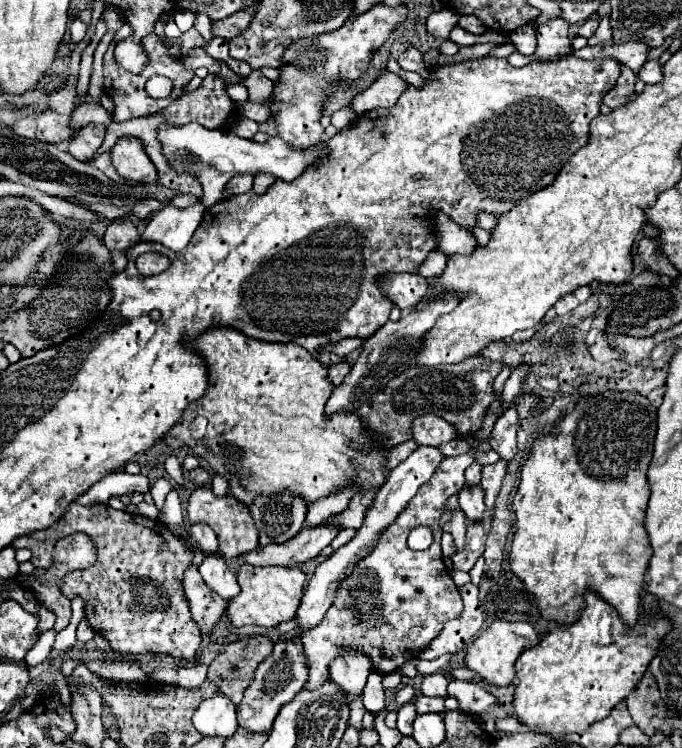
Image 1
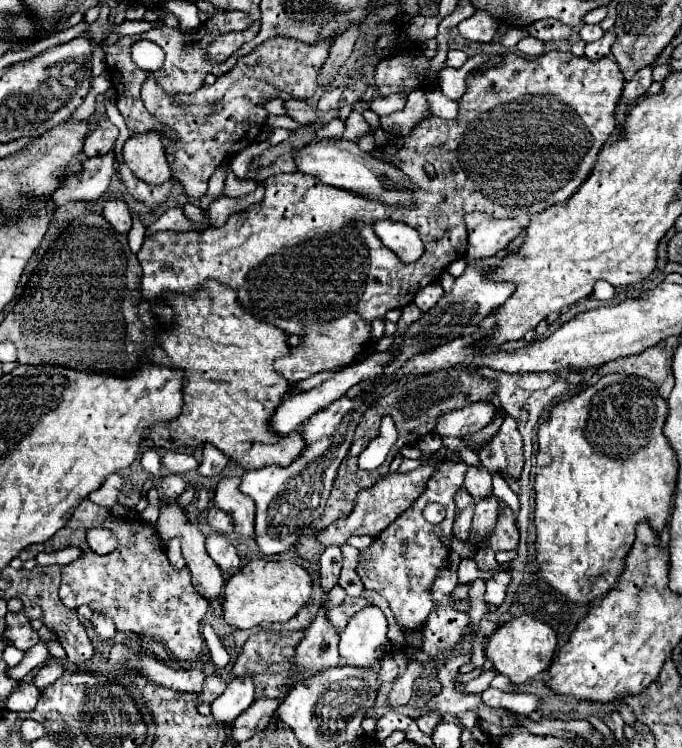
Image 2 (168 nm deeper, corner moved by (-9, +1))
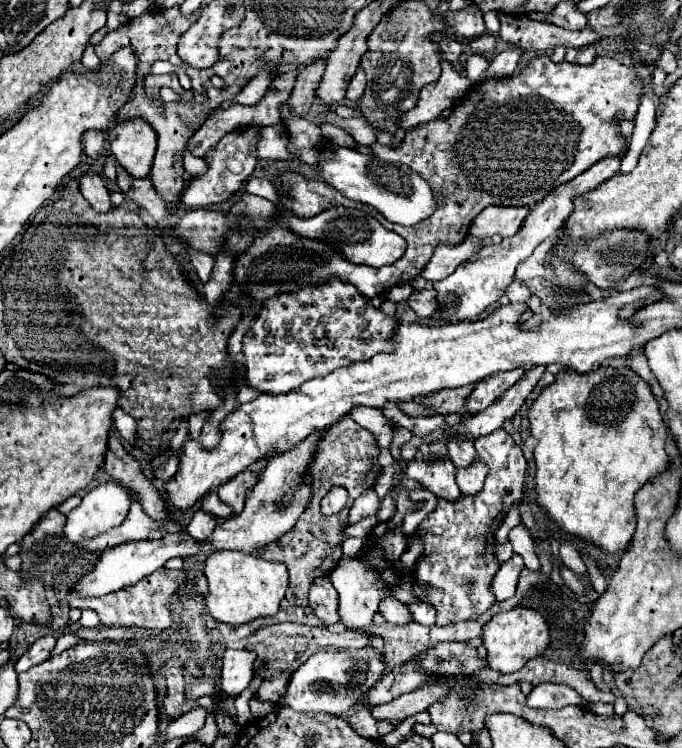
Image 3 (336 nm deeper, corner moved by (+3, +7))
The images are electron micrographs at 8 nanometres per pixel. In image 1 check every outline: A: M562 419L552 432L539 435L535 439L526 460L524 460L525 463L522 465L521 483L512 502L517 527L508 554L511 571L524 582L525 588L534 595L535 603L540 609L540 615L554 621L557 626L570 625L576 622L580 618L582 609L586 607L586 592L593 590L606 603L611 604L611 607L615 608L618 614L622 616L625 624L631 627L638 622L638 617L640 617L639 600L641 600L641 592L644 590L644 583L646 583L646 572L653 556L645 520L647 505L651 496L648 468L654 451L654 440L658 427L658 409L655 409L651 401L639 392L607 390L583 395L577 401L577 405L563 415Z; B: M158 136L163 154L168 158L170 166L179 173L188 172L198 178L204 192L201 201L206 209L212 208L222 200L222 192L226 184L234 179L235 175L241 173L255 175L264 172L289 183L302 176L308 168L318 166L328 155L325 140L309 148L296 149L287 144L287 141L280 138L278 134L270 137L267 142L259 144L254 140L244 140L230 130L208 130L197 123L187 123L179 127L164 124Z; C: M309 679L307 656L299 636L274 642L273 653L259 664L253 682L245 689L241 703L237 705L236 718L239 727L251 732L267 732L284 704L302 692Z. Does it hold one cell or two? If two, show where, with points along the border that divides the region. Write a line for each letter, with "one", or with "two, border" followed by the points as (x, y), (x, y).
A: one
B: one
C: one

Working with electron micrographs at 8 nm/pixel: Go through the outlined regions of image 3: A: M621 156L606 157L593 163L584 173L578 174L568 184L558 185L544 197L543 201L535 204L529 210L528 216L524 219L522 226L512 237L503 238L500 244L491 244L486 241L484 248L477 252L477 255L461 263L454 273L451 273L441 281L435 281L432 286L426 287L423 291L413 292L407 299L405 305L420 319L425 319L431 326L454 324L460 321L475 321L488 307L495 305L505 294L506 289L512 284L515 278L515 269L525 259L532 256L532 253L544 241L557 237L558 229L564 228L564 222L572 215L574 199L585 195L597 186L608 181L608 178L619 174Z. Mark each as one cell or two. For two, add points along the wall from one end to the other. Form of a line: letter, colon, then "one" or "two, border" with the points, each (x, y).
A: two, border (432, 286), (436, 292), (437, 311), (434, 316), (427, 320)

